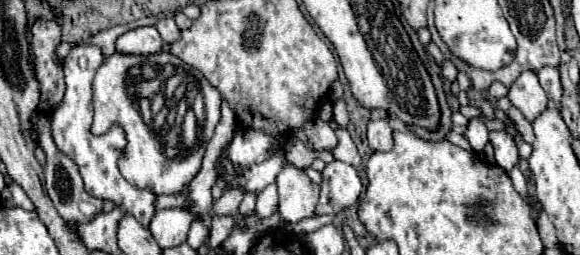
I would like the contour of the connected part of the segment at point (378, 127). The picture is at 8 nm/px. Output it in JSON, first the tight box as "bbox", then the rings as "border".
{"bbox":[368,119,392,151],"border":[[[374,119],[368,123],[368,145],[372,151],[390,151],[392,141],[392,129],[386,119]]]}

